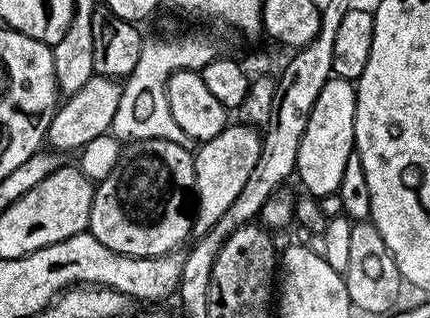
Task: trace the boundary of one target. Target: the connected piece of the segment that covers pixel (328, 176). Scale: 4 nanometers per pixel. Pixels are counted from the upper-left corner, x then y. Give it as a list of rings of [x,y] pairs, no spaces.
[[[331,76],[319,91],[299,143],[295,172],[296,180],[301,180],[301,185],[305,188],[303,190],[308,196],[320,199],[338,192],[348,156],[355,151],[353,136],[356,106],[357,90],[354,82],[347,79]]]

